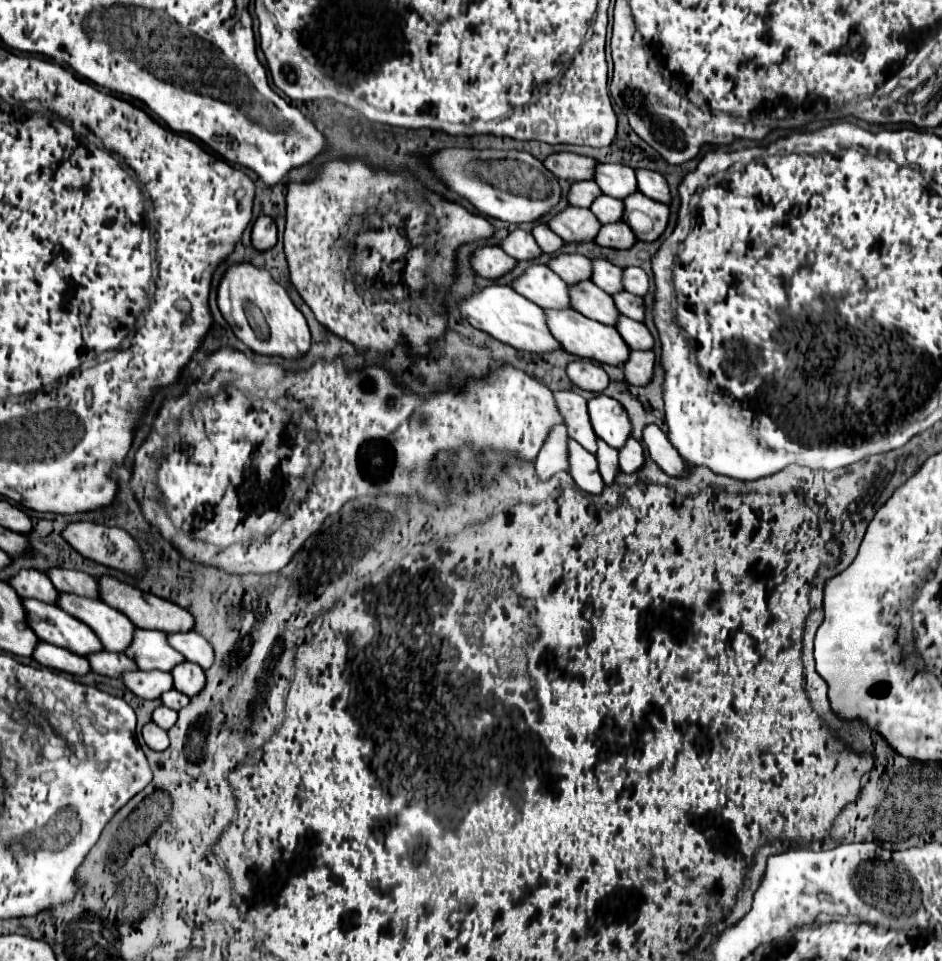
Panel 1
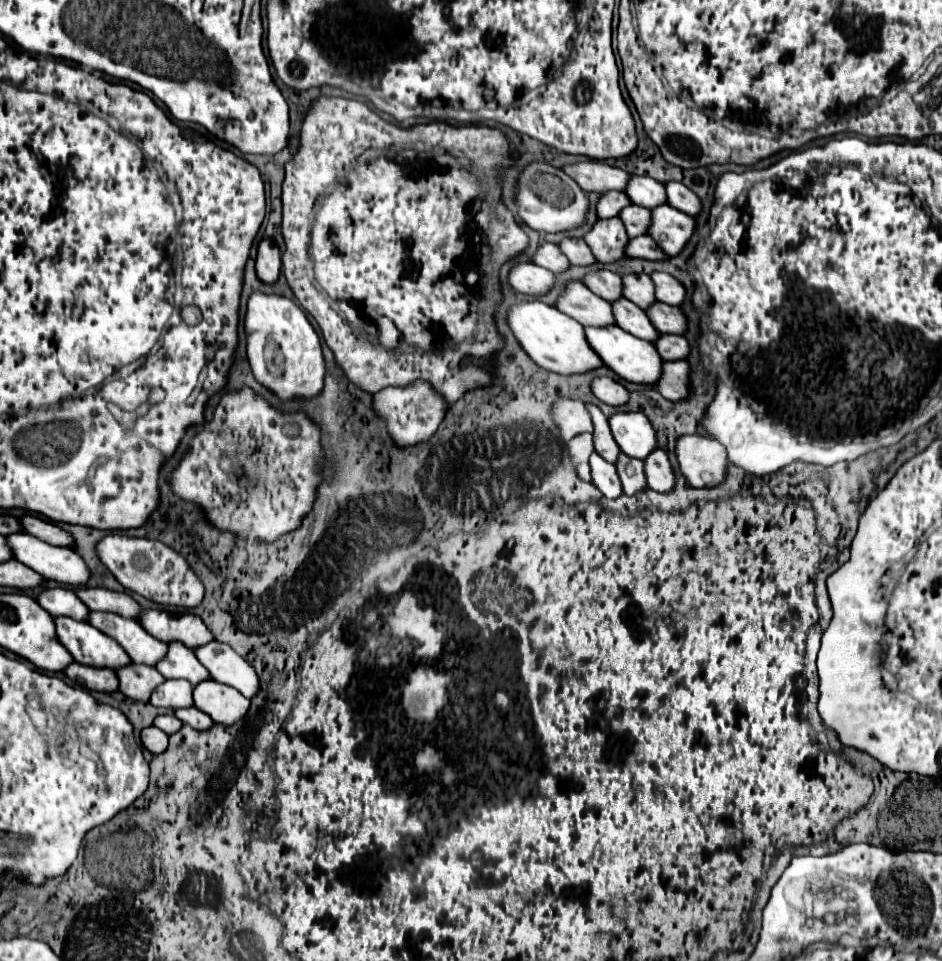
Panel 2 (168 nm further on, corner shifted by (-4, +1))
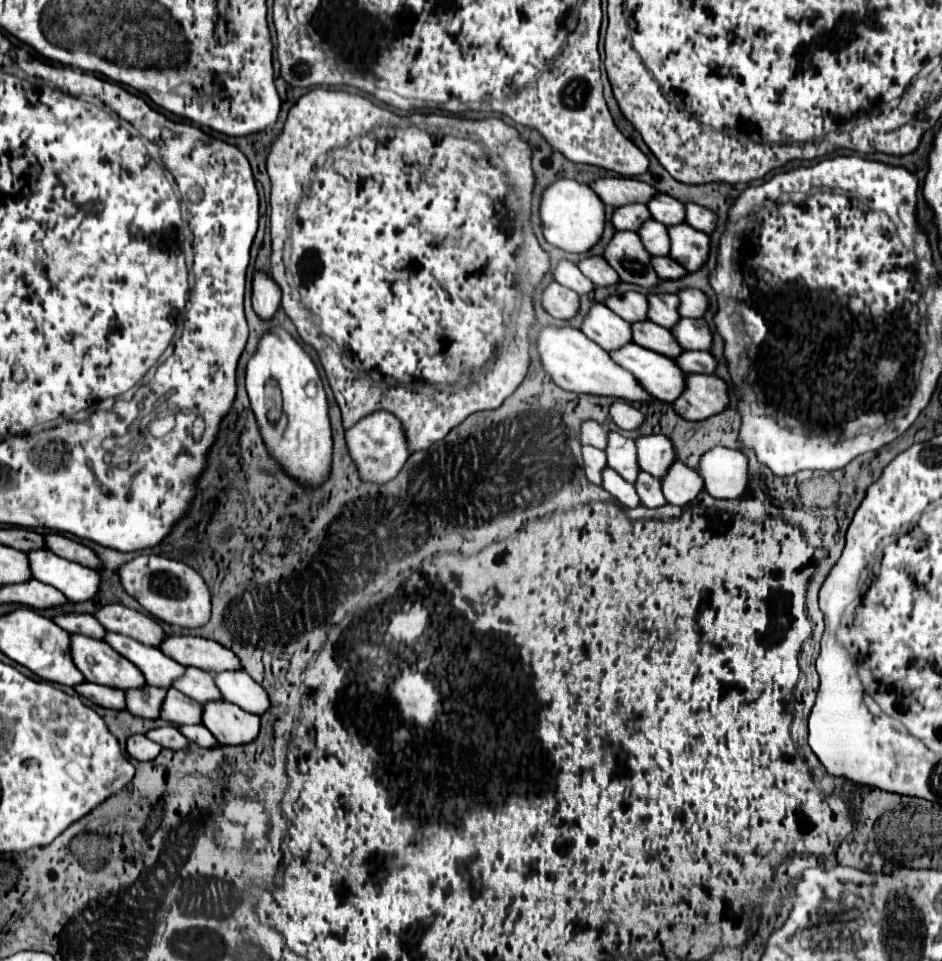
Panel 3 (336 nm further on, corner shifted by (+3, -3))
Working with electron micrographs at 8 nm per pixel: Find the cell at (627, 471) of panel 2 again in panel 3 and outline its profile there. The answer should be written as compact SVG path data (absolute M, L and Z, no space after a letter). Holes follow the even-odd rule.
M639 472L639 478L637 478L637 494L641 498L641 504L647 506L647 508L659 508L659 506L665 506L665 496L661 494L661 484L657 478L653 478L651 474L647 472Z

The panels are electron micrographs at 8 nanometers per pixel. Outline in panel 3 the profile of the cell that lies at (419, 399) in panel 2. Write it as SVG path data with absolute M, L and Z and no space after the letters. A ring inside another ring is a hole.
M377 412L377 414L371 414L369 418L363 418L357 426L345 432L345 440L349 444L349 456L353 458L353 464L357 466L361 480L385 484L387 480L393 480L401 472L403 464L407 462L409 458L407 440L399 422L395 420L397 418L393 418L393 414L389 412L387 414Z

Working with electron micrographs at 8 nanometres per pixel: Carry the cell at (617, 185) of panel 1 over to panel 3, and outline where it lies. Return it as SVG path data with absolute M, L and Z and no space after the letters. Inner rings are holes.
M657 194L655 198L651 198L651 202L647 206L649 206L653 218L665 226L685 222L685 204L681 204L679 200L671 198L667 194Z

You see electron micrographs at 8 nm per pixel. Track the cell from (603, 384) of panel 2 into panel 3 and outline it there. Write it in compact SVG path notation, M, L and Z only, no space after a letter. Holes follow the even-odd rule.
M615 400L615 404L609 410L609 416L623 430L637 430L641 428L641 422L645 422L645 414L623 400Z

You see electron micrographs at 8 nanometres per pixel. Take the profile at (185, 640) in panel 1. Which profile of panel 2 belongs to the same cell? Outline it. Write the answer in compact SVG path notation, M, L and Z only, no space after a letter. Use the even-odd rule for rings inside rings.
M212 640L208 642L208 646L194 648L194 654L216 682L234 686L246 698L252 698L258 692L260 686L254 668L244 658L240 658L228 644Z

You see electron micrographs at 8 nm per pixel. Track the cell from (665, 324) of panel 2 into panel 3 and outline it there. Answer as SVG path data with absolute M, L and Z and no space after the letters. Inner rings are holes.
M681 318L681 322L671 330L683 350L711 350L713 334L705 320Z

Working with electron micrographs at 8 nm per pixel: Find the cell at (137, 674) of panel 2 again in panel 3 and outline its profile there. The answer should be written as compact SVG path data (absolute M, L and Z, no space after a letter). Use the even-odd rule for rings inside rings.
M147 684L141 690L127 690L125 694L127 694L127 710L131 714L137 714L149 720L157 720L161 712L161 702L165 700L167 690Z

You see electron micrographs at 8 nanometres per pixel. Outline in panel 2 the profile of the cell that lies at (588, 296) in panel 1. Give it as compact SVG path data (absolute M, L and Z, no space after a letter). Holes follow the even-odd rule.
M618 298L616 302L610 302L610 306L612 306L612 316L614 316L616 326L620 326L628 334L648 340L648 342L652 342L656 338L658 332L650 324L650 320L642 308L638 308L636 304L632 304L626 298Z

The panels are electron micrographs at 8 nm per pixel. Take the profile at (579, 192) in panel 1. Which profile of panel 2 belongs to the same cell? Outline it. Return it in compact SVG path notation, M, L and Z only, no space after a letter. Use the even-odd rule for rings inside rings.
M610 190L610 192L604 192L600 194L598 198L598 204L596 204L596 214L598 218L612 218L618 214L620 208L628 206L628 196L624 192L618 192L618 190Z

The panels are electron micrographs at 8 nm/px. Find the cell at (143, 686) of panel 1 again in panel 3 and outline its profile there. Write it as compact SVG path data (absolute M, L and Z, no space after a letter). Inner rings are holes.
M169 688L161 708L161 718L173 722L175 726L201 724L201 704L193 702L193 698L181 694L179 690Z

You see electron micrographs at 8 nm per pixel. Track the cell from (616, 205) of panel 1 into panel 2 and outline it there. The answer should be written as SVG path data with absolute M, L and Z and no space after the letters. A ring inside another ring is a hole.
M628 204L620 210L618 218L624 222L624 228L628 232L628 236L638 236L638 234L646 234L646 228L650 224L650 214L648 208L636 206L636 204Z

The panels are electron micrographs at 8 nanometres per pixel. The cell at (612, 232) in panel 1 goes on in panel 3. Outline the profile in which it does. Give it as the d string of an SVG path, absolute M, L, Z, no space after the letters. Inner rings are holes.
M651 258L651 264L655 268L655 272L663 278L663 280L679 280L679 278L685 278L689 272L683 270L681 264L673 262L673 258Z

